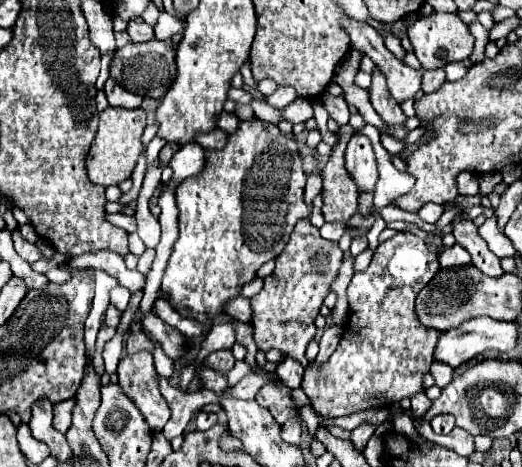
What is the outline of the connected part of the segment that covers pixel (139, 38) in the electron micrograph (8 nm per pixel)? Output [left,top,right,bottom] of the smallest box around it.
[127,18,153,42]

